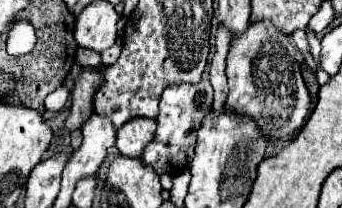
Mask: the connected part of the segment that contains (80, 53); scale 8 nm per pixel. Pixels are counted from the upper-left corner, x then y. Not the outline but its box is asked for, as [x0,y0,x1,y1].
[74,47,102,67]

